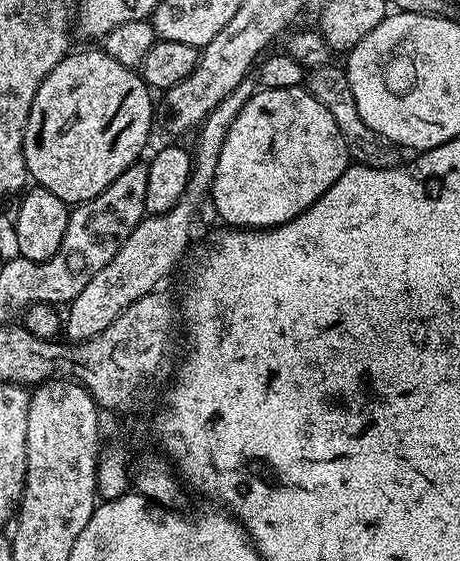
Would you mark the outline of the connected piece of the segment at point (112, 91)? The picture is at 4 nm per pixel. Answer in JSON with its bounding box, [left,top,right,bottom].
[22,49,156,204]

